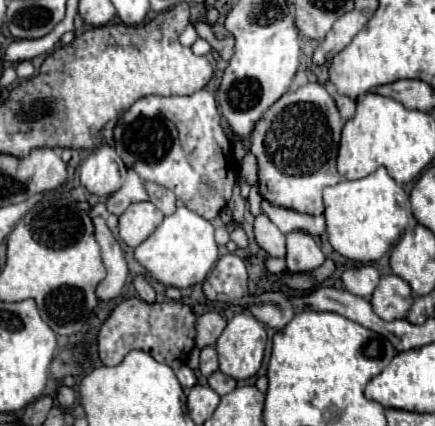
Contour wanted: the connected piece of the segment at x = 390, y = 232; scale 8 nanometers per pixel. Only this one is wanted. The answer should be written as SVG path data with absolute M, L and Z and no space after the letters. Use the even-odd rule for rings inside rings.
M378 168L360 180L342 180L324 190L324 216L330 246L342 256L358 262L380 260L402 236L410 218L408 194L396 184L386 168Z

